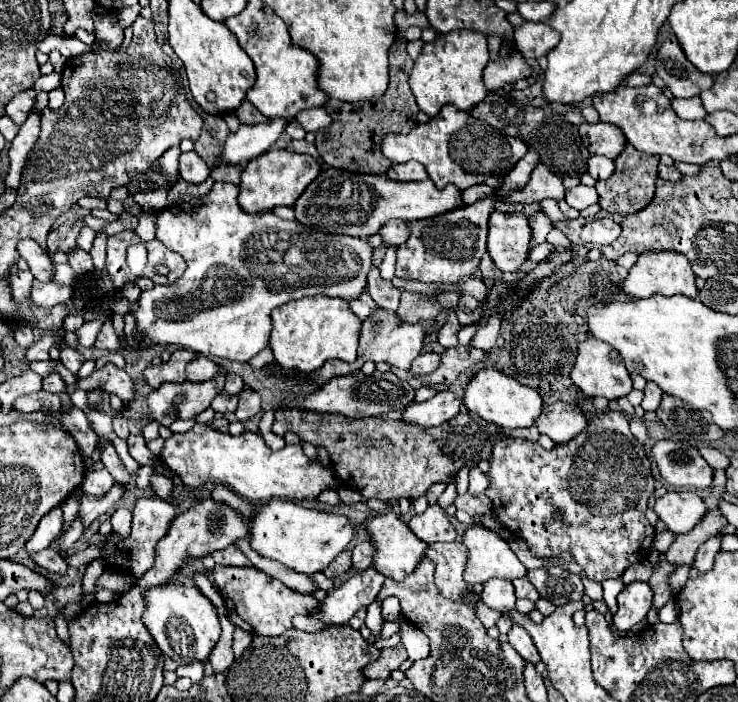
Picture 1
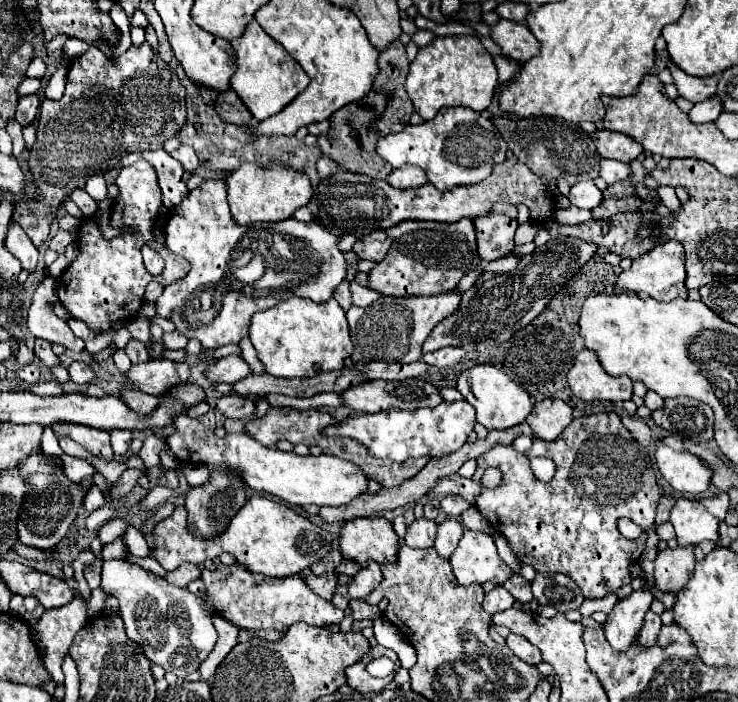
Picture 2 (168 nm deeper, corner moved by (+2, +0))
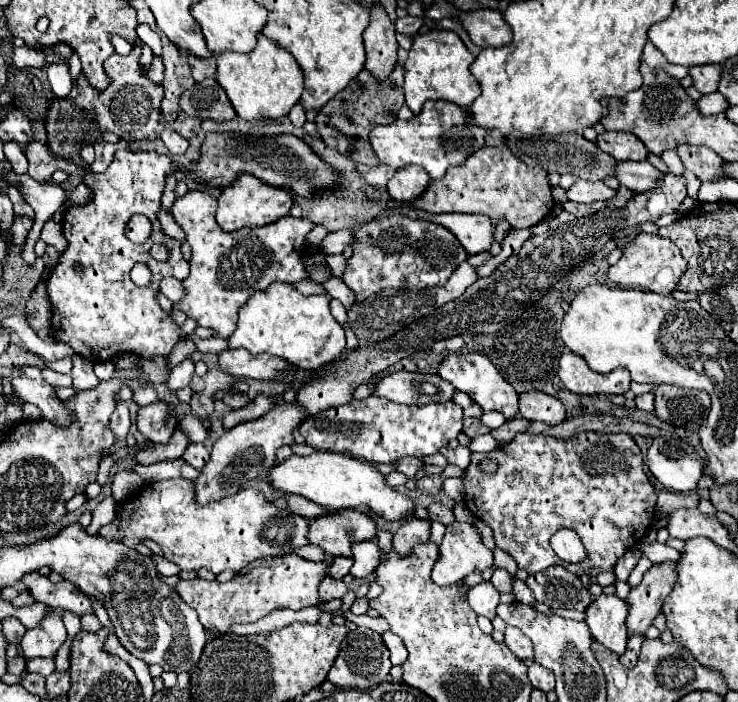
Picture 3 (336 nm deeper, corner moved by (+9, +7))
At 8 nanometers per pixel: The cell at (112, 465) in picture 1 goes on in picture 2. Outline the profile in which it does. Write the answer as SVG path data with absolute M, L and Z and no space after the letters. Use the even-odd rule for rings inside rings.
M54 424L52 430L54 430L56 438L68 436L74 442L82 444L94 456L114 458L108 432L100 432L98 428L88 428L88 426L78 426L78 424Z

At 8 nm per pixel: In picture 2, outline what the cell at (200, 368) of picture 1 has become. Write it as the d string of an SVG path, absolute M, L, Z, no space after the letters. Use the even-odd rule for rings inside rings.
M232 354L232 356L216 360L216 364L212 364L206 374L212 384L216 384L216 382L234 384L234 382L246 378L248 374L252 374L252 370L240 354Z

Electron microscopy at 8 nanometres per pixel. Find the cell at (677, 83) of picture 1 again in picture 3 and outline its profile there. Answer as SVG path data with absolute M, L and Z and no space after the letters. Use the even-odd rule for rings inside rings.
M699 65L699 67L691 67L689 75L693 79L693 87L699 93L713 93L717 91L719 85L719 77L721 77L721 65Z

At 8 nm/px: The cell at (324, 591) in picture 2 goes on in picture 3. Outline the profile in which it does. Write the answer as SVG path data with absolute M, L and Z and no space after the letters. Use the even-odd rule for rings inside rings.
M325 575L325 577L321 579L321 585L319 585L319 595L321 595L321 599L331 601L331 599L335 599L335 597L343 597L345 593L347 593L347 587L345 587L345 583L343 583L341 579L333 579L331 575Z

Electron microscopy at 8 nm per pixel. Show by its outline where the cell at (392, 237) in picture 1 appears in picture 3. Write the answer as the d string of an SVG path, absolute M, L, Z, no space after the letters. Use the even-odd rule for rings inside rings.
M343 229L343 231L329 233L329 235L325 237L325 241L323 241L321 249L323 249L325 253L329 253L329 255L331 255L331 253L343 253L343 251L345 251L345 247L353 245L353 241L355 241L353 231Z

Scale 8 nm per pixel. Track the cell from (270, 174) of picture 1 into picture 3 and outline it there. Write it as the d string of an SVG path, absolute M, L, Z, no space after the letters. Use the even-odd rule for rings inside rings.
M241 173L241 175L237 175L235 183L221 189L219 209L217 209L217 223L225 231L237 231L245 225L247 227L261 227L261 225L273 223L273 221L289 215L291 207L293 207L293 197L291 197L289 189L265 185L265 181L261 181L261 179L257 179L249 173Z

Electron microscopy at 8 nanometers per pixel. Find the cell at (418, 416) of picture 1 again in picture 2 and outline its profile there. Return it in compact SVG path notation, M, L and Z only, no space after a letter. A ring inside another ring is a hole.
M462 400L462 402L442 402L436 408L420 408L420 410L388 410L388 412L376 412L376 414L360 414L342 420L340 424L328 426L324 430L324 436L346 436L370 452L374 458L388 458L394 462L404 462L408 458L442 458L450 452L456 452L462 448L468 440L468 434L474 430L476 418L474 408Z

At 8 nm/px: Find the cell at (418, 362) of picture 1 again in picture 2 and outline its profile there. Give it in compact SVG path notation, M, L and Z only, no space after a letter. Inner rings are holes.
M440 348L436 352L428 352L422 356L422 360L430 366L438 366L438 368L446 368L446 366L454 366L458 364L462 358L466 356L464 348Z

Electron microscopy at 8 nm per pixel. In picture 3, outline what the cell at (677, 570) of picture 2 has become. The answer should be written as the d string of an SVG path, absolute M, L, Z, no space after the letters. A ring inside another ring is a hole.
M665 561L655 563L643 577L643 581L631 589L627 595L629 601L629 617L627 617L627 631L631 633L645 633L655 615L661 611L665 597L673 591L677 581L677 563Z

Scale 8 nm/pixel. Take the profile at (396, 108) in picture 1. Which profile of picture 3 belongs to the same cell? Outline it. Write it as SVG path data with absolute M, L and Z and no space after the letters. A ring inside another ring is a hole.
M395 63L393 71L387 75L385 81L375 79L371 71L363 69L337 97L333 97L333 101L329 101L329 105L325 105L325 109L317 113L315 117L317 133L321 135L327 147L337 149L341 155L349 157L351 161L377 167L379 161L377 161L375 151L371 149L369 133L379 125L393 123L393 119L397 119L397 111L401 109L401 105L405 105L401 63Z

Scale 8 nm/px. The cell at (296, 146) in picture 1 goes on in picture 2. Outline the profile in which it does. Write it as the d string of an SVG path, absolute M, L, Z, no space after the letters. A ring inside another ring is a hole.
M320 158L318 160L318 172L320 172L320 176L322 178L328 178L328 176L334 176L334 172L338 172L340 170L340 166L332 160L332 158Z

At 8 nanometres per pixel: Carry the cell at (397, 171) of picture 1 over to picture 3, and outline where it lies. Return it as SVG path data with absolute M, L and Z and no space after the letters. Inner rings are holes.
M407 165L395 171L395 175L387 183L387 191L395 201L411 201L417 199L429 185L429 175L419 165Z

